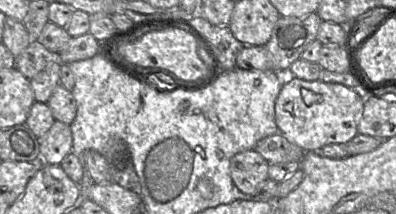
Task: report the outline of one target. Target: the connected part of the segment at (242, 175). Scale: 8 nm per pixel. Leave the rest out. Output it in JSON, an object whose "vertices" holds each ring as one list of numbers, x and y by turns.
{"vertices":[[254,149,234,155,230,160,230,176,237,193,255,193,268,179,269,163]]}

